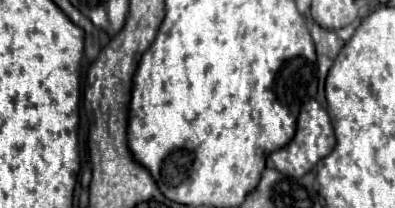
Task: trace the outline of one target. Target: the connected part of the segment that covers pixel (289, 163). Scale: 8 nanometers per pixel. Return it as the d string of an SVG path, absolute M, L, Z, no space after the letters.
M308 100L298 114L298 126L296 126L296 136L292 138L292 142L276 152L270 154L276 170L280 170L282 174L292 174L292 178L300 178L300 174L306 174L308 170L312 170L312 166L324 158L326 154L332 152L336 140L334 140L334 130L328 118L328 112L316 102L316 100Z

